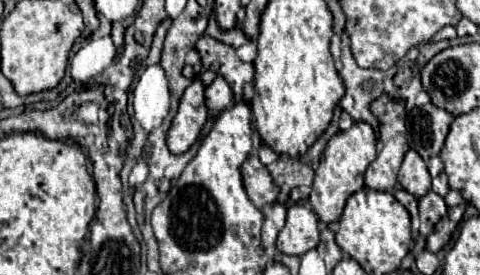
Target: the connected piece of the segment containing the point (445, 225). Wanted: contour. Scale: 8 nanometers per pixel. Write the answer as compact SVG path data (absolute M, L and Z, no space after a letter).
M447 211L445 219L441 219L441 221L437 223L435 231L427 237L427 249L429 249L429 251L433 251L433 253L437 253L439 249L443 249L443 247L449 243L451 233L453 233L453 225L451 225L449 211Z

